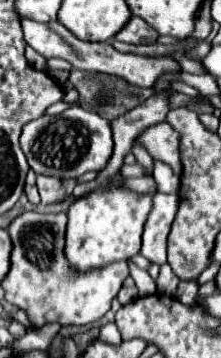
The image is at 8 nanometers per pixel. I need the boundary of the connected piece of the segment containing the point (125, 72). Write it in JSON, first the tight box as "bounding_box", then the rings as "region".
{"bounding_box":[22,19,178,87],"region":[[[22,19],[22,29],[24,29],[26,43],[30,47],[34,47],[40,55],[44,55],[46,59],[60,57],[60,59],[66,59],[68,63],[72,63],[74,69],[116,75],[116,77],[126,79],[130,85],[152,87],[160,73],[178,69],[176,61],[166,59],[166,57],[144,57],[144,55],[134,55],[134,53],[120,53],[110,43],[82,41],[74,33],[70,33],[62,23],[56,23],[56,21],[52,21],[52,23],[38,23],[38,21],[32,21],[32,19]]]}

